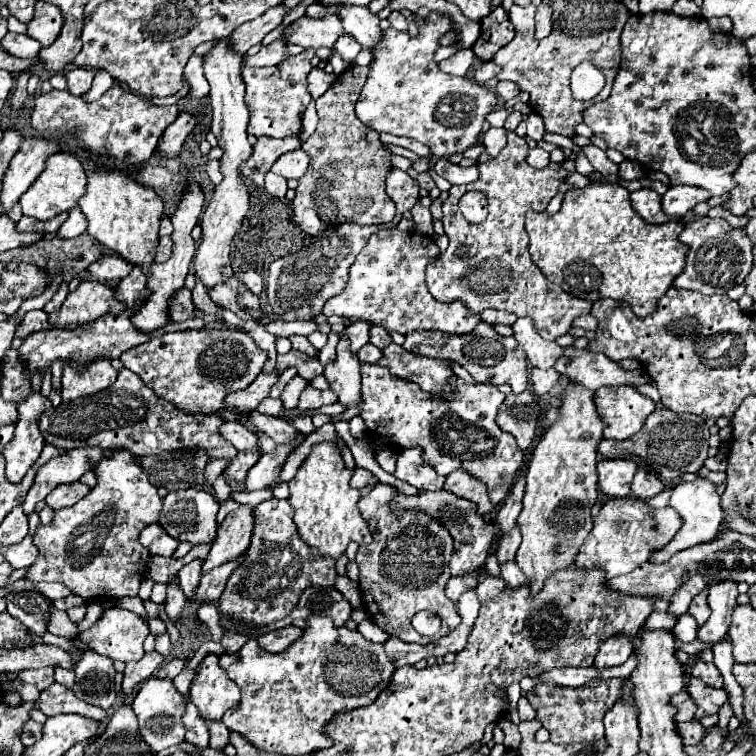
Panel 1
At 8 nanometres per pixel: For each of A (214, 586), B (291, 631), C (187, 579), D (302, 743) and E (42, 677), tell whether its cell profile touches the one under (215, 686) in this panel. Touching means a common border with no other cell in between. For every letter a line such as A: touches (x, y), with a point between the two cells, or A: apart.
A: apart
B: apart
C: apart
D: touches (233, 683)
E: apart

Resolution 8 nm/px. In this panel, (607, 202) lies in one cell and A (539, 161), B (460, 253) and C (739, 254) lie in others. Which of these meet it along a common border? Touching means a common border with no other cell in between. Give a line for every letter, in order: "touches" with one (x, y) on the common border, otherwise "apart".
A: apart
B: touches (546, 275)
C: touches (686, 254)

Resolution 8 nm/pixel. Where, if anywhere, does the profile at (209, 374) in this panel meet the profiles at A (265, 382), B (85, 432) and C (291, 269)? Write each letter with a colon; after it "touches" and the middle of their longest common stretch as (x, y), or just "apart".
A: touches (240, 390)
B: touches (165, 398)
C: apart

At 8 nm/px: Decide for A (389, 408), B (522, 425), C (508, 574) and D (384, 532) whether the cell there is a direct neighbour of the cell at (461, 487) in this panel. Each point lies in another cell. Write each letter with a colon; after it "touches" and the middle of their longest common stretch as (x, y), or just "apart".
A: touches (476, 480)
B: apart
C: apart
D: apart

